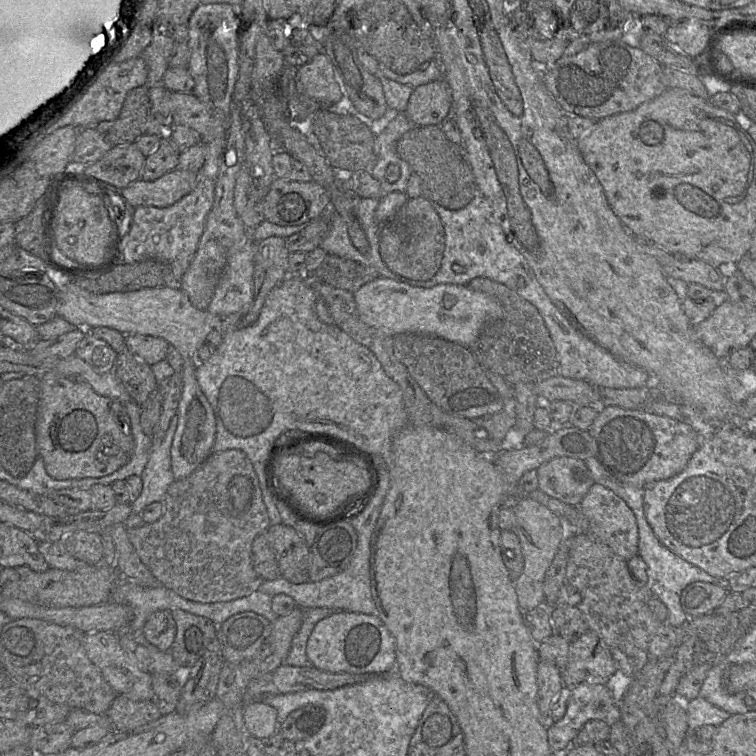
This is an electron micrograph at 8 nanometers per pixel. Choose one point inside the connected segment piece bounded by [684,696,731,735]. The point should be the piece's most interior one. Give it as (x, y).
(699, 711)

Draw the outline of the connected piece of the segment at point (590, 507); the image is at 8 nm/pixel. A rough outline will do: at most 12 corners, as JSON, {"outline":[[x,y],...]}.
{"outline":[[594,482],[579,504],[588,534],[625,561],[638,555],[632,509]]}

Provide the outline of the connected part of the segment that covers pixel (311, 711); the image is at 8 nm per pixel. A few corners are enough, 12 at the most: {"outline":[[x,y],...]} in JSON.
{"outline":[[306,705],[279,725],[285,740],[300,744],[324,725],[326,710]]}

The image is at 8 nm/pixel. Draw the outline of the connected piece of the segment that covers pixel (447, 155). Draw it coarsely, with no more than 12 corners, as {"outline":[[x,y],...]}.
{"outline":[[439,125],[415,126],[396,151],[422,196],[460,209],[477,195],[467,153]]}

